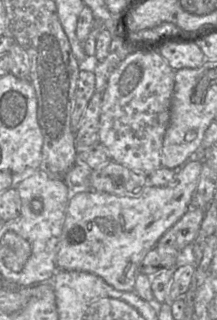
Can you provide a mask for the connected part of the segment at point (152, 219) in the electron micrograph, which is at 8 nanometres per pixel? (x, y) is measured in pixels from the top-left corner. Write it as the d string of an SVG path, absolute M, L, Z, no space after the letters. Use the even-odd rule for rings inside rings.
M190 159L176 171L175 179L169 185L148 184L143 189L127 196L117 196L94 189L72 189L56 256L57 268L66 271L89 272L101 277L117 290L134 291L138 267L143 258L190 208L201 169L200 161Z

